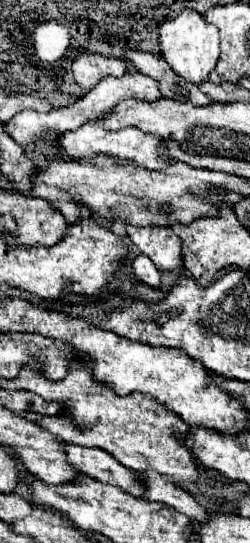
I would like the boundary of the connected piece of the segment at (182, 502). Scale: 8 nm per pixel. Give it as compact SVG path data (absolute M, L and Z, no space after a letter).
M150 471L150 475L142 475L142 479L146 479L146 483L150 483L150 495L146 495L146 501L164 503L164 505L184 513L186 517L190 517L194 523L208 521L208 513L180 485L176 485L168 479L162 479L162 475L154 475L154 471Z

